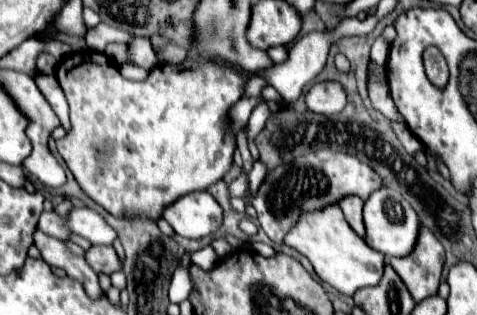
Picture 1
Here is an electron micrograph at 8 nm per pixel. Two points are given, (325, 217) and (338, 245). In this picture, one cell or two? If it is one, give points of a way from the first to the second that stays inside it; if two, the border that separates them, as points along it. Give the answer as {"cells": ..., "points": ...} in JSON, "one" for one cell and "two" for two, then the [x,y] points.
{"cells":"one","points":[[331,231]]}

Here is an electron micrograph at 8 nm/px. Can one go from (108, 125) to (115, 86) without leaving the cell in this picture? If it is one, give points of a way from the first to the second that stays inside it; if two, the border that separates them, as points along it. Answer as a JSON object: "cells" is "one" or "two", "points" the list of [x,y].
{"cells":"one","points":[[116,106]]}

